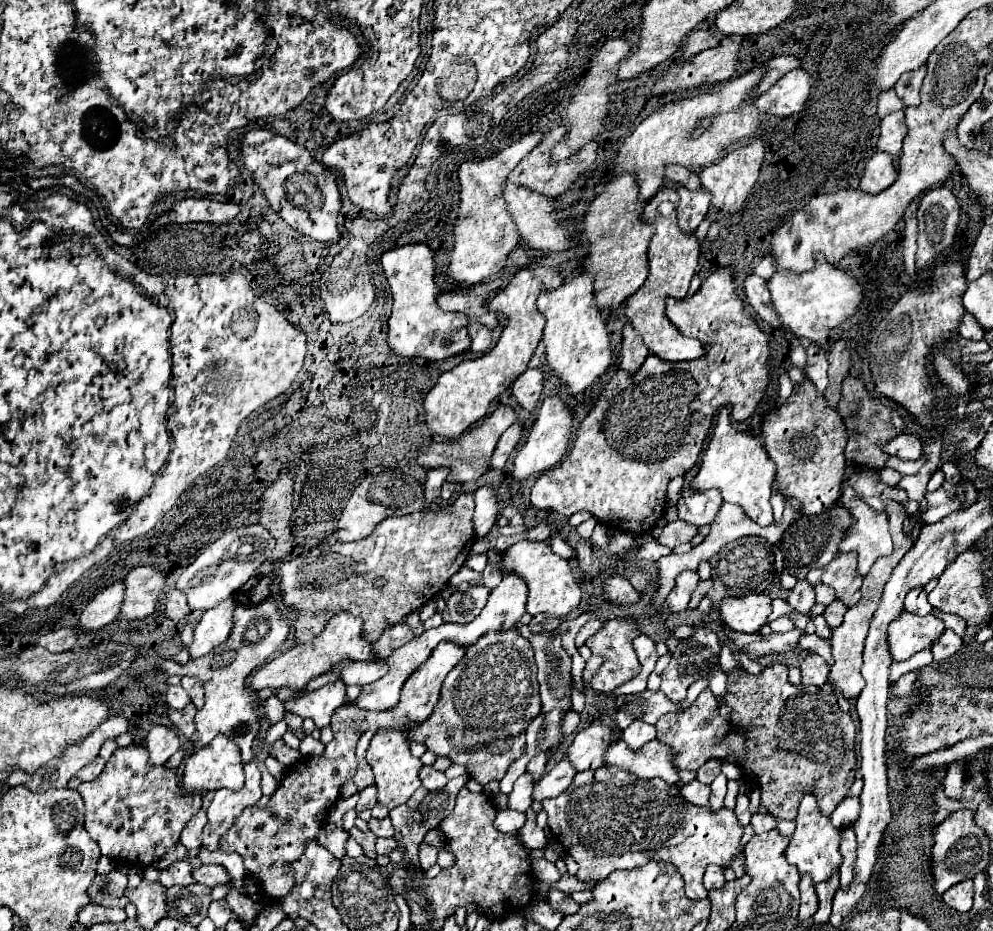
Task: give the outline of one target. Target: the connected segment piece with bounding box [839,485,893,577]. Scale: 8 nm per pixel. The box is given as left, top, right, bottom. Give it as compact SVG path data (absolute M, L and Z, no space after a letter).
M849 485L843 486L839 505L847 507L855 517L855 527L845 533L843 543L839 543L839 551L857 551L861 561L861 575L865 577L879 557L885 557L893 551L887 515L873 511L869 505L857 499Z

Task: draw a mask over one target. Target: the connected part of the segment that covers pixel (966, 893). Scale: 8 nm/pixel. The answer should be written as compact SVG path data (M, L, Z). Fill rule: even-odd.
M971 879L959 881L957 885L953 885L951 889L945 891L943 899L949 907L955 907L961 913L969 911L971 905L973 905L973 881Z

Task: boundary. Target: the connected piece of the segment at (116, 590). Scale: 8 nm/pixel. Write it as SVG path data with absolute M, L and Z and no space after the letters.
M117 581L111 587L105 587L83 609L77 625L85 631L97 631L109 625L111 621L115 621L119 613L119 605L123 601L123 591L125 591L123 581Z

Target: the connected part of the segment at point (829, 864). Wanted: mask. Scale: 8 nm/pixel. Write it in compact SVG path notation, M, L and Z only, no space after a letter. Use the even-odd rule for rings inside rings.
M803 795L801 799L801 805L799 805L799 815L795 819L797 823L797 829L791 837L791 843L785 851L787 855L787 861L793 863L799 873L809 873L813 883L819 883L819 881L827 881L841 865L841 853L839 853L839 829L835 829L831 823L829 823L829 817L823 817L819 813L819 807L817 807L817 801L813 795Z

